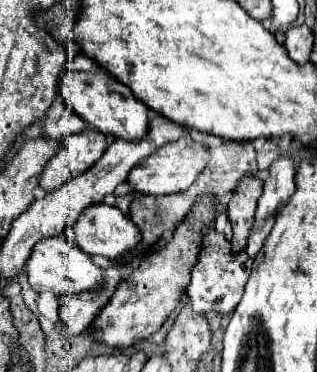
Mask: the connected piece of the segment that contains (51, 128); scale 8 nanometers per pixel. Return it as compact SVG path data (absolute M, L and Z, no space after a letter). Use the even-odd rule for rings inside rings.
M57 95L53 105L49 107L49 111L45 113L45 117L41 121L41 127L45 129L45 133L49 137L61 139L61 137L85 131L87 123L83 119L79 119L73 111L69 111L69 107L65 107L63 99Z

